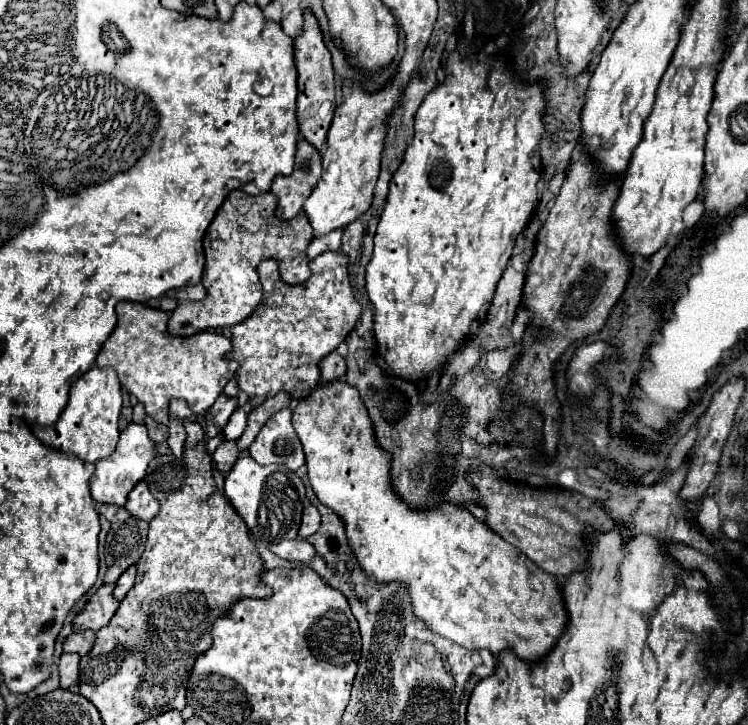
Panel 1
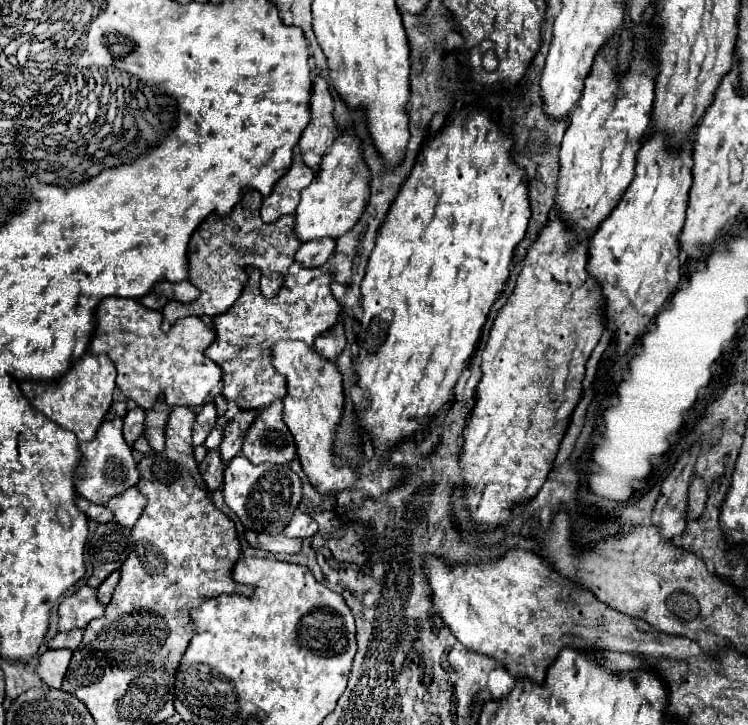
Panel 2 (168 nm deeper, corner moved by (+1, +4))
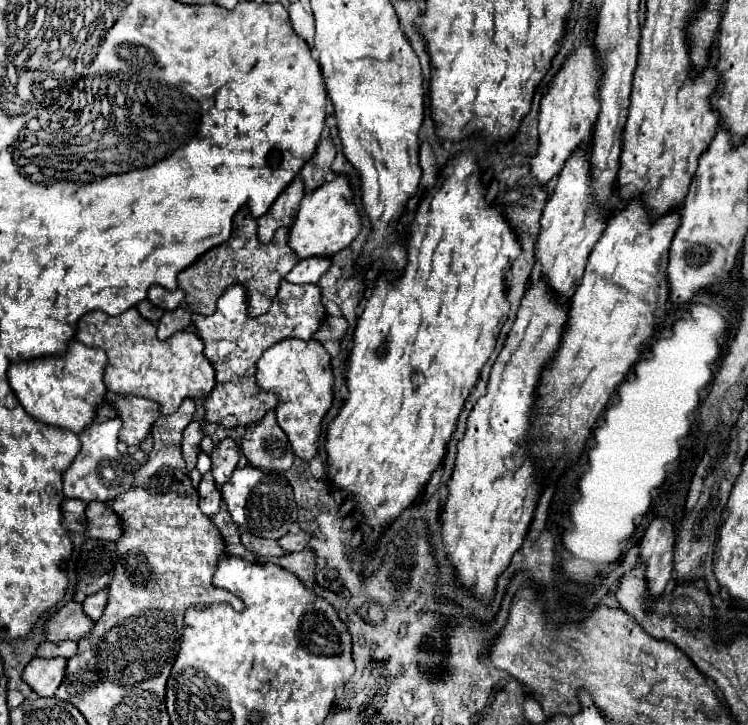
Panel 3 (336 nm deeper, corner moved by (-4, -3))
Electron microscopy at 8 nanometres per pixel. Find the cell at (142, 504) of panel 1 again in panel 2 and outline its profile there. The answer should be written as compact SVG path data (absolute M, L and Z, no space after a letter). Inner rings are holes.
M132 487L108 501L108 509L114 513L114 521L122 527L134 527L134 523L140 519L140 513L144 511L146 497L140 493L138 487Z

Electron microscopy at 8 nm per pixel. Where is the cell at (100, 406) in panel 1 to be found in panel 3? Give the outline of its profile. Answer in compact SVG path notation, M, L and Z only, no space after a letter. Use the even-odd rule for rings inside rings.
M71 340L67 352L61 356L39 356L37 360L11 364L7 368L7 378L17 400L31 416L79 434L93 422L97 406L103 402L103 394L107 390L103 384L105 364L107 356L101 348L89 348Z

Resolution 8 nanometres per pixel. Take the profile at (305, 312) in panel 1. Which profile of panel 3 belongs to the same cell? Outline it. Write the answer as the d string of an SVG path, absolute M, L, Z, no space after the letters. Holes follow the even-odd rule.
M281 282L279 292L269 308L269 312L261 316L247 316L245 306L245 290L243 286L229 286L223 296L217 300L217 310L213 316L193 314L191 320L197 328L197 336L205 344L205 356L211 360L215 368L215 386L209 398L205 398L205 422L215 422L225 428L235 428L255 424L265 416L265 412L273 410L277 404L277 396L263 392L255 382L255 364L261 354L279 340L285 338L301 338L309 340L313 332L321 326L325 318L325 308L321 304L321 290L315 284L291 284Z

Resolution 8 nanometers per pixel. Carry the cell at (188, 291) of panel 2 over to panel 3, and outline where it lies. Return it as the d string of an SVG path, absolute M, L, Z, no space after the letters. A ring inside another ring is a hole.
M165 290L163 294L161 294L161 298L159 298L159 308L163 308L163 310L175 310L177 306L179 306L179 302L183 300L183 292L181 290L173 290L173 292L169 292L169 290Z

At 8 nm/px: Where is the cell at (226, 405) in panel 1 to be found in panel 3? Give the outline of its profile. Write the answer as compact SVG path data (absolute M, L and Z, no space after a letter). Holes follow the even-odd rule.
M191 422L185 432L183 432L183 440L181 440L181 448L183 448L183 458L187 462L187 470L193 470L197 464L197 454L199 454L199 442L203 438L203 432L199 428L197 422Z

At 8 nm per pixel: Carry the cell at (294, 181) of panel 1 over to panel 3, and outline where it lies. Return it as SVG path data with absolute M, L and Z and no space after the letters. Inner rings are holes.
M295 178L289 188L285 188L265 216L257 220L257 236L261 242L269 242L280 227L291 227L299 212L299 202L303 198L303 182Z

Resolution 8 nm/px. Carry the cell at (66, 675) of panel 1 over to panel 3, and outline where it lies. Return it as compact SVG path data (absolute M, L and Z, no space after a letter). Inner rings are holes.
M33 658L23 670L23 680L31 686L35 694L53 696L63 680L65 664L67 664L65 658L51 658L51 660Z

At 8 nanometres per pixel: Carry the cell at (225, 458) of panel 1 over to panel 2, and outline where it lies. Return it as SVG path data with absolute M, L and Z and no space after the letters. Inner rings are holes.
M218 449L208 451L206 459L200 463L200 473L202 479L206 481L208 491L216 491L222 487L222 475L224 475L224 461L220 457Z

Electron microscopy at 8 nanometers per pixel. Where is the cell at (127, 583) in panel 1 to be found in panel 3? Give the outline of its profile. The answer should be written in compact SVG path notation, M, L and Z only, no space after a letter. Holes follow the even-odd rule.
M101 590L93 596L87 596L83 600L83 612L91 618L91 620L97 620L101 614L103 614L103 608L107 604L107 590Z

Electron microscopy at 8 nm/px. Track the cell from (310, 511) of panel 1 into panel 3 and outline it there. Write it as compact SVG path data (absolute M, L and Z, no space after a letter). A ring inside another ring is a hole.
M297 532L297 534L283 536L277 544L281 548L285 548L287 552L299 552L299 550L303 550L307 546L307 542L309 542L309 536L305 532Z

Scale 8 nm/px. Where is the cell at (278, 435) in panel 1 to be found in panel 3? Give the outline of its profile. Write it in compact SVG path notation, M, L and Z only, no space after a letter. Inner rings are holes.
M269 410L257 424L249 424L241 438L241 452L249 460L249 466L259 470L289 470L293 466L293 448L275 420L275 412Z

